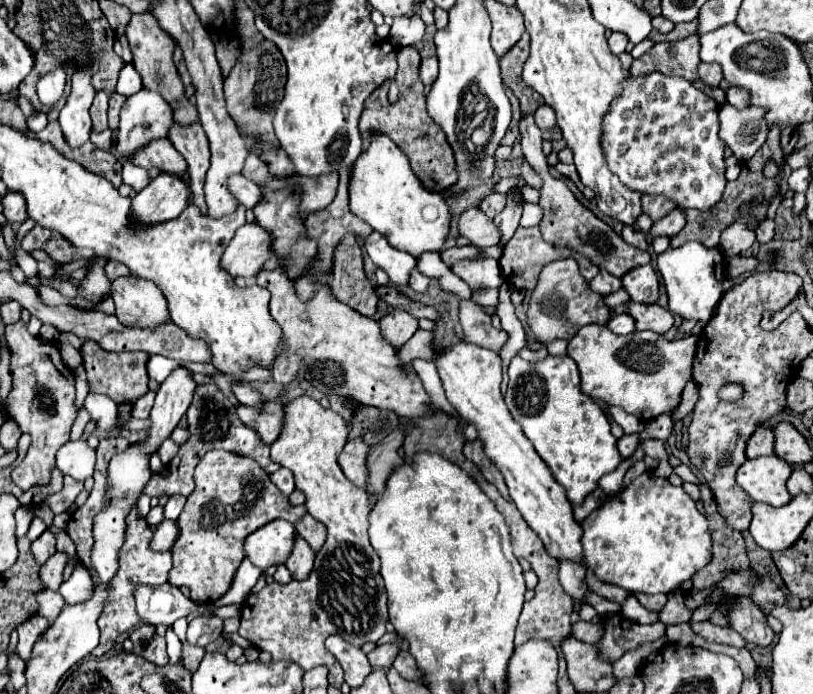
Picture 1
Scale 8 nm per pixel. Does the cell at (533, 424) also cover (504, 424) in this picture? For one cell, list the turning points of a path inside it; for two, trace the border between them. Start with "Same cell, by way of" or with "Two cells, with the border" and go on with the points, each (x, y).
Two cells, with the border (504, 395), (508, 410), (512, 413), (512, 418), (522, 426), (524, 434), (535, 446), (536, 452), (546, 462), (553, 475)

